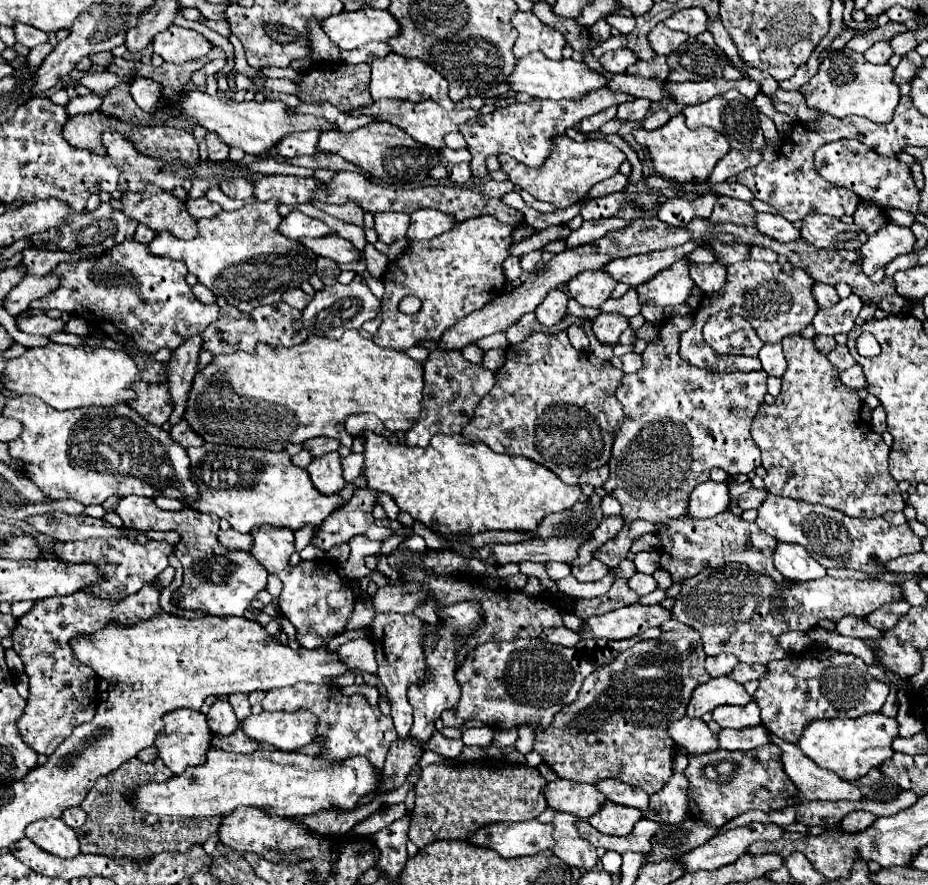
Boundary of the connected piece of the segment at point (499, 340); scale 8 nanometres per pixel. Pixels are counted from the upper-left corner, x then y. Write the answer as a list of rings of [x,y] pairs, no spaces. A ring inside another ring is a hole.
[[[496,333],[496,335],[488,335],[484,339],[480,339],[478,347],[482,351],[488,351],[488,349],[494,349],[494,347],[502,347],[502,345],[508,345],[508,339],[504,333]]]

